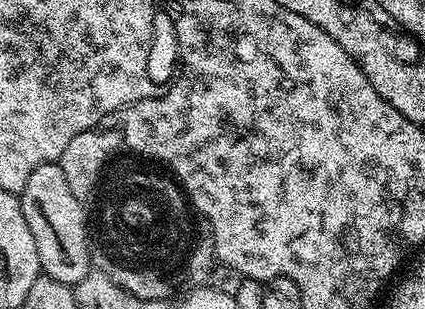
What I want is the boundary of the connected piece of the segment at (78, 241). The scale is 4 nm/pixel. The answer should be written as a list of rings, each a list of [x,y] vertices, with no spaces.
[[[58,162],[37,166],[37,170],[29,174],[29,182],[25,182],[18,197],[25,222],[29,222],[33,242],[37,242],[37,258],[42,275],[72,286],[79,284],[81,278],[85,278],[93,268],[91,244],[87,241],[88,209],[84,201],[73,198],[73,190],[69,190],[69,181]]]

